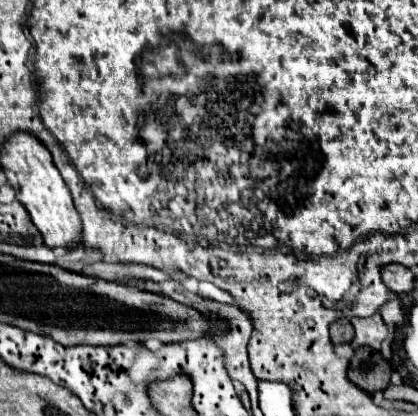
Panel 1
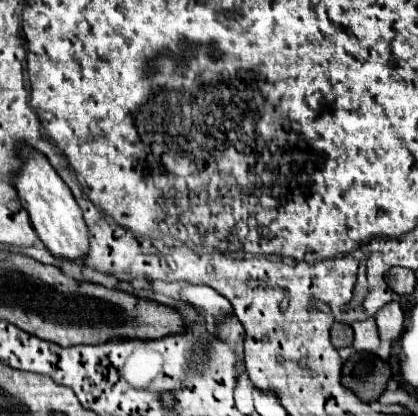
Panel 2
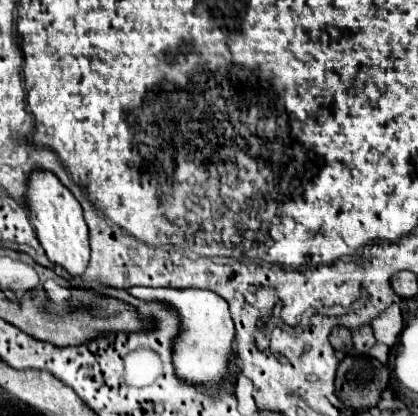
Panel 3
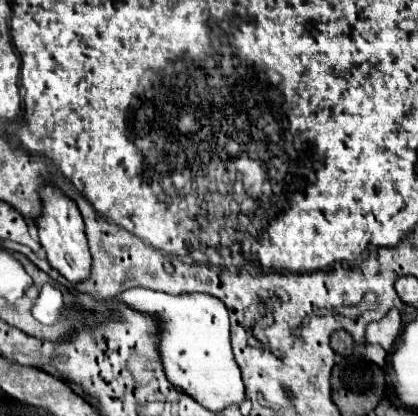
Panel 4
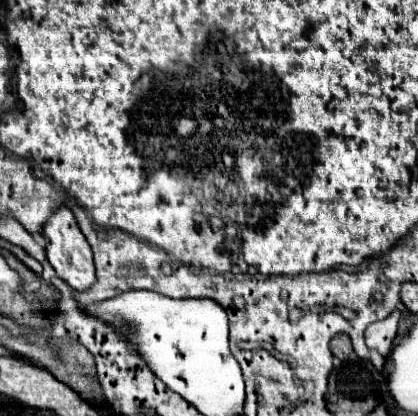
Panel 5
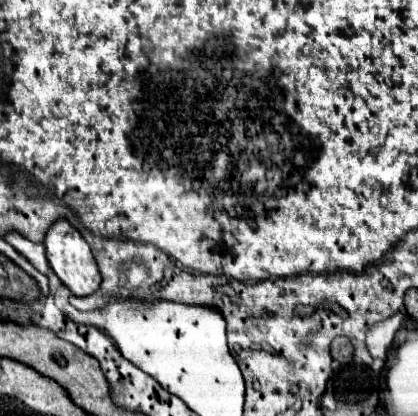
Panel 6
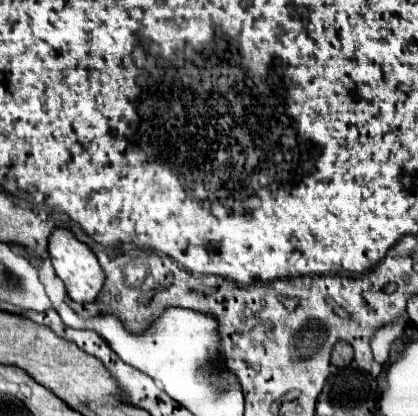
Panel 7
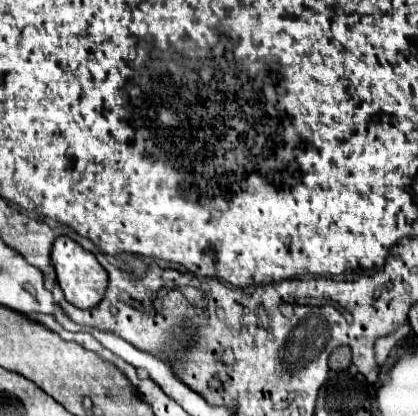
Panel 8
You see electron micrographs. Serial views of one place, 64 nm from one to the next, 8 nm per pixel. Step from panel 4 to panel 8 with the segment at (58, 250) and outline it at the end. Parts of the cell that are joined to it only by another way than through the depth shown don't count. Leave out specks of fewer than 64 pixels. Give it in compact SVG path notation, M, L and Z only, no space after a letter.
M60 236L52 246L52 266L56 270L56 278L64 292L64 298L70 304L74 304L76 308L82 308L82 310L88 310L88 308L94 308L100 304L100 300L104 298L106 288L108 288L108 274L98 264L94 254L84 250L80 244L70 240L68 236Z

